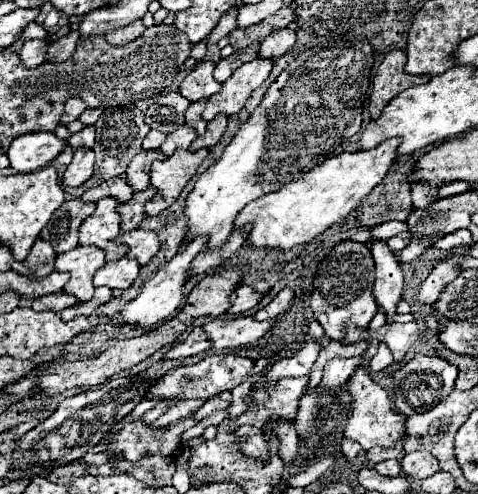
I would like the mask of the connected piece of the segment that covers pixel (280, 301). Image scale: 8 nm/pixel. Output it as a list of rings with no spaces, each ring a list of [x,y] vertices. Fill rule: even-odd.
[[[284,287],[266,307],[262,307],[256,315],[254,315],[254,319],[258,319],[258,321],[264,321],[264,319],[272,319],[272,317],[276,317],[276,315],[280,315],[280,313],[284,313],[288,307],[290,307],[290,303],[292,303],[292,299],[294,299],[294,289],[290,289],[290,287]]]

